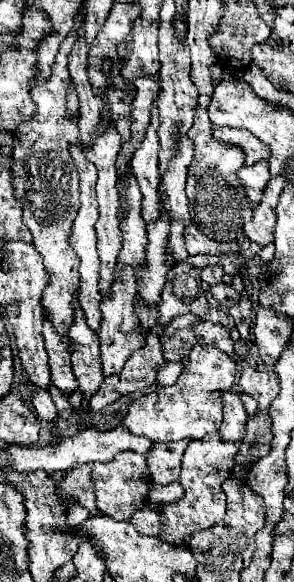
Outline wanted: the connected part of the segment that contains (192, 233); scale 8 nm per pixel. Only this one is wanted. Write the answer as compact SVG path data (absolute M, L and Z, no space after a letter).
M189 225L185 229L185 239L187 239L187 249L189 255L197 253L207 253L207 255L223 255L223 253L239 253L241 251L241 241L235 243L217 243L203 235L195 225Z

